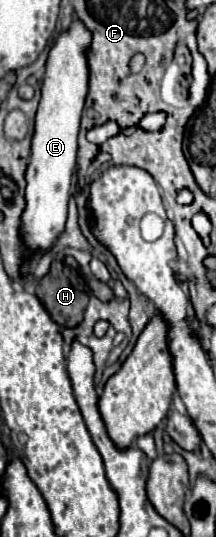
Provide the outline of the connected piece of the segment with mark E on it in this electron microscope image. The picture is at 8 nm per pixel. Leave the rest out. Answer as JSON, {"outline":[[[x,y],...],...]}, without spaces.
{"outline":[[[80,20],[62,32],[50,50],[42,84],[42,100],[36,114],[36,132],[32,138],[32,156],[26,170],[26,210],[22,214],[22,236],[26,244],[38,250],[50,250],[66,224],[70,184],[76,166],[78,126],[88,92],[86,48],[90,32]]]}

